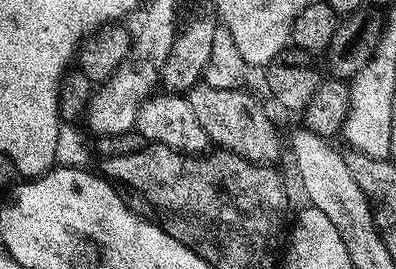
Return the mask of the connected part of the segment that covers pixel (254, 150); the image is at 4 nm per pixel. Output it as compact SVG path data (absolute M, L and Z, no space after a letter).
M200 88L195 91L192 102L198 122L208 136L209 143L220 145L221 151L236 154L259 166L276 164L280 158L280 134L272 123L272 118L247 94L247 89L210 90Z

